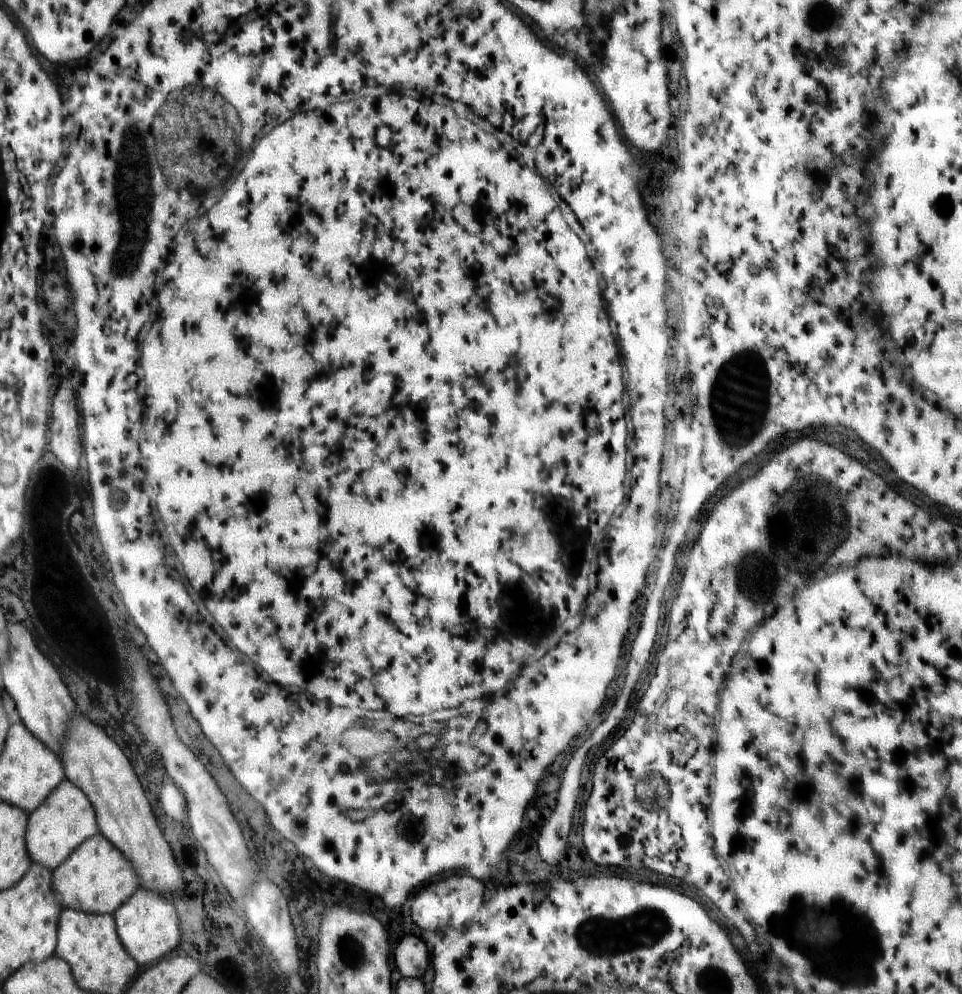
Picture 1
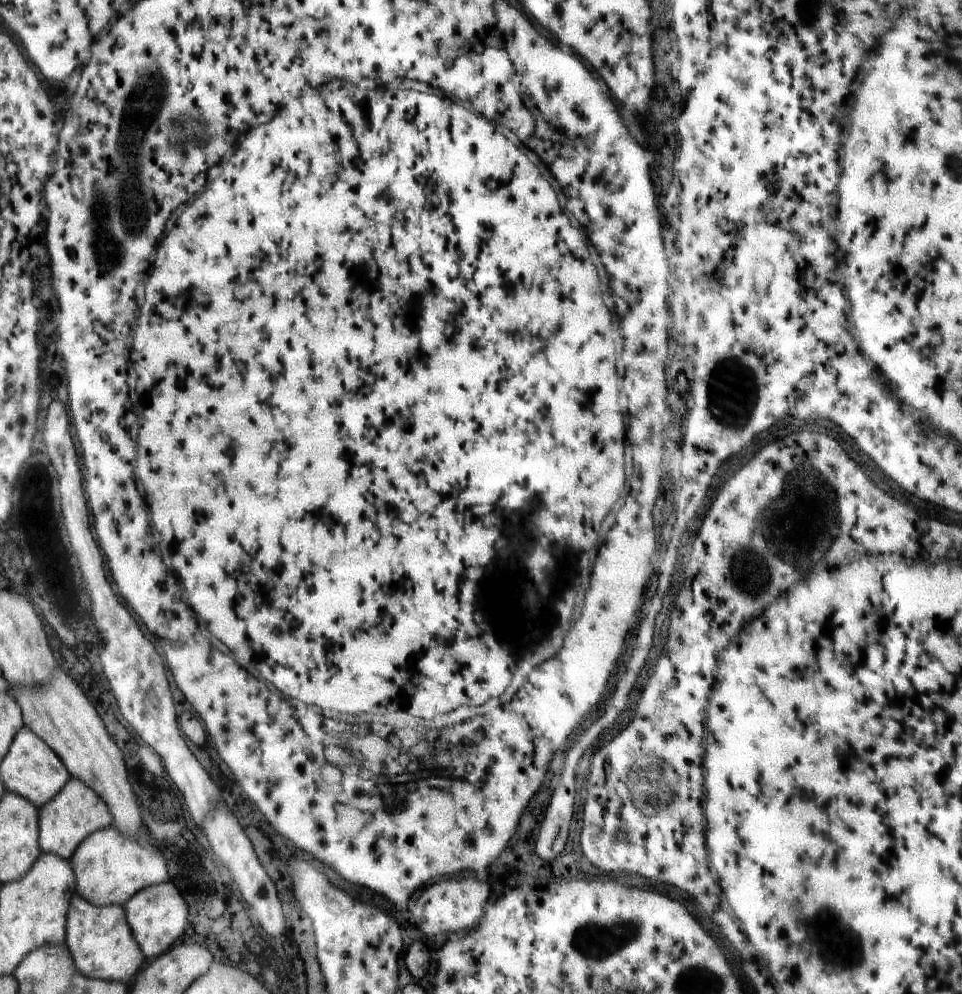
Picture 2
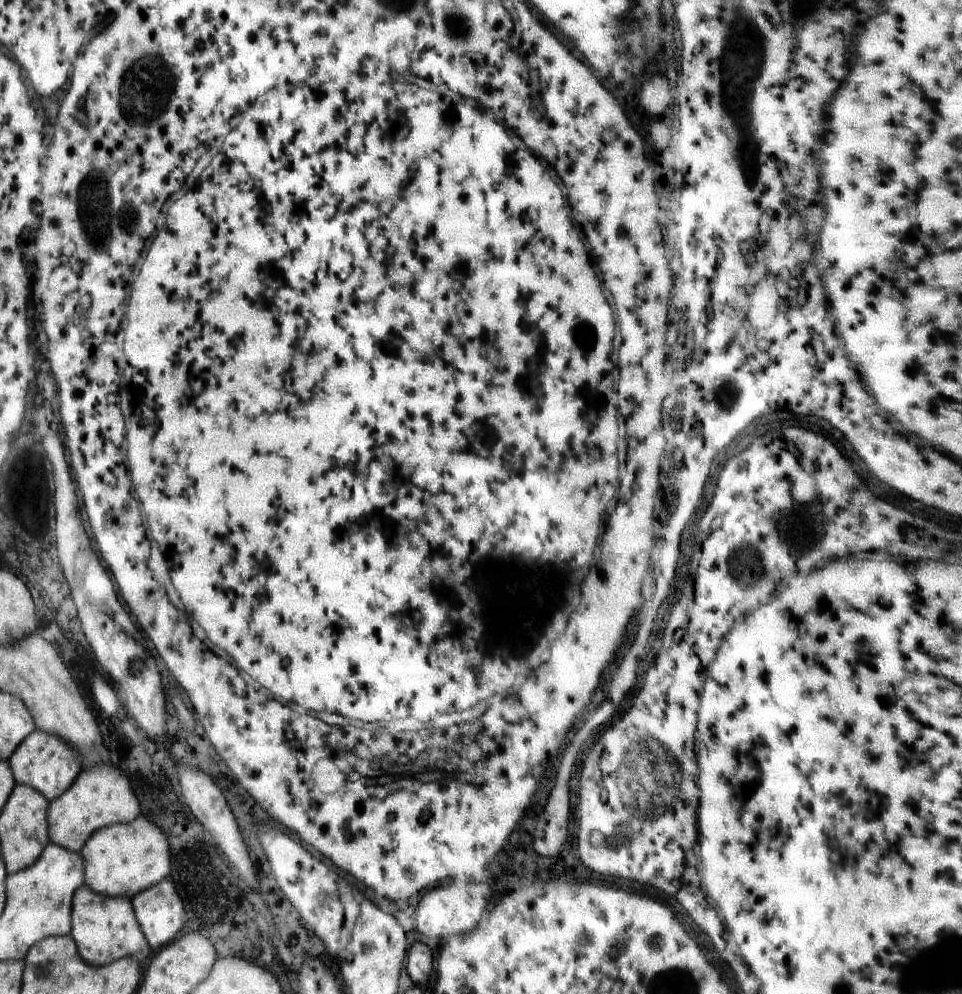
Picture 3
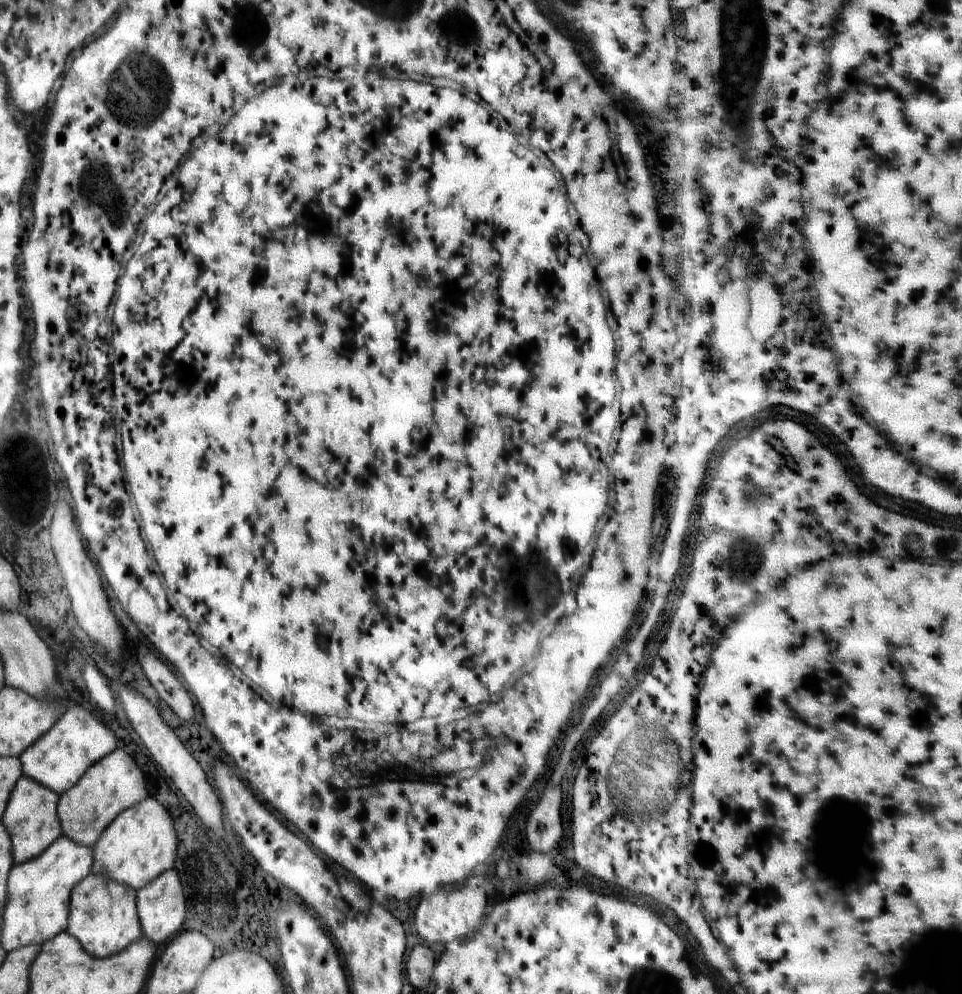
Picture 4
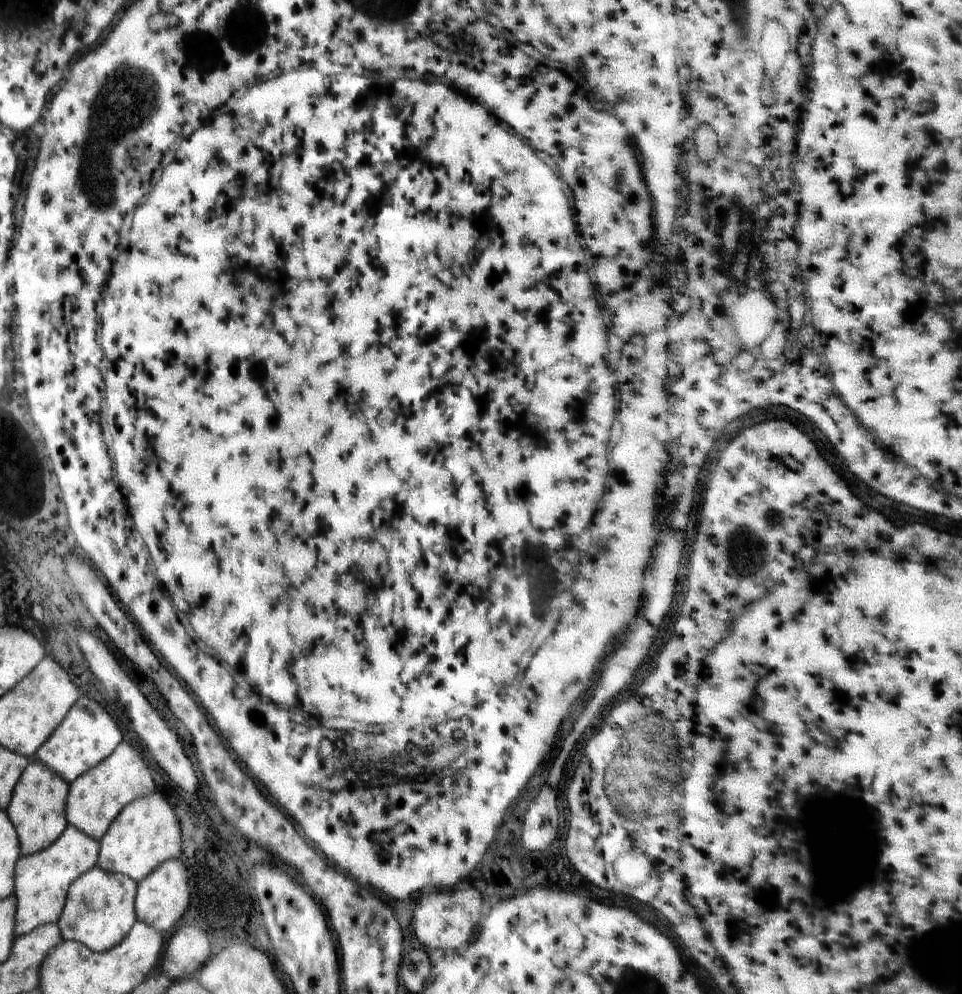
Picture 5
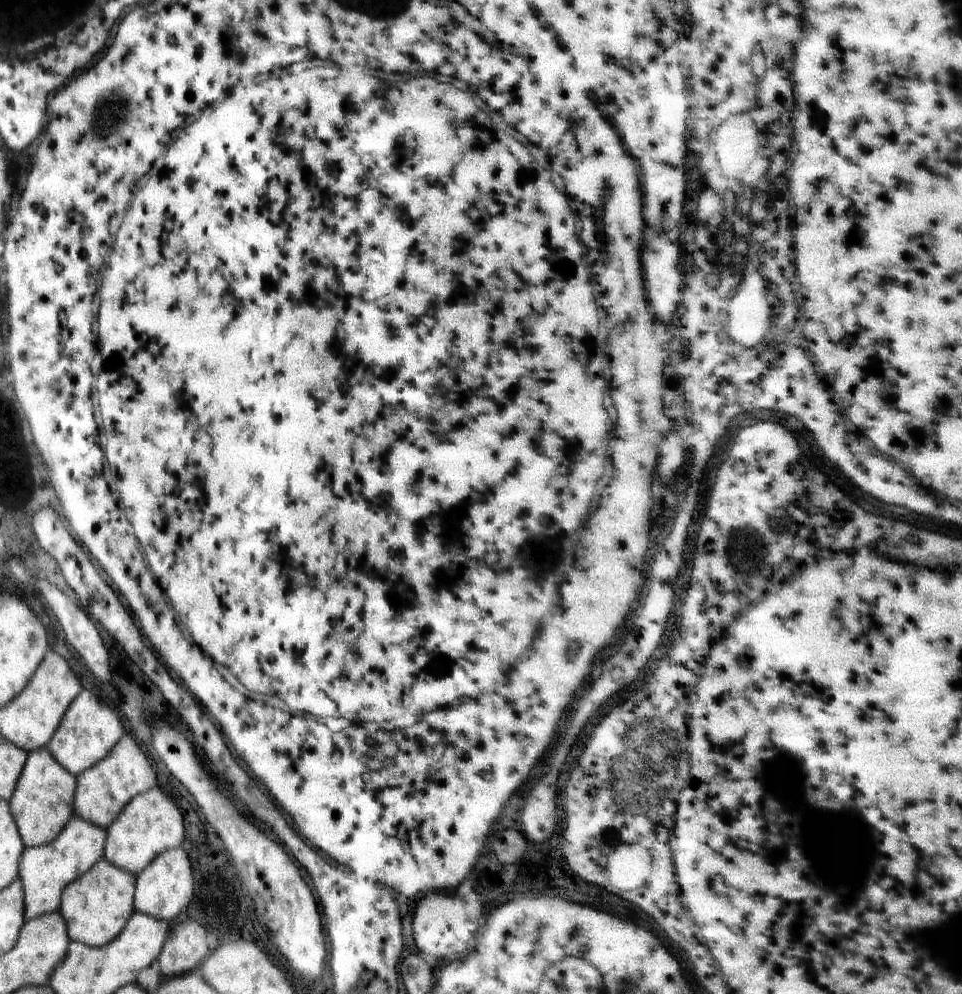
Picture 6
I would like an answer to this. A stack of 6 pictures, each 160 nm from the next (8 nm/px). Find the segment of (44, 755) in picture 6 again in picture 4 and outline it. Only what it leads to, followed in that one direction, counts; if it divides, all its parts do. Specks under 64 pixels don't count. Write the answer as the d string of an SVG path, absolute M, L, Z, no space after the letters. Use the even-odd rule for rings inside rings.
M29 776L16 782L18 790L14 790L14 798L9 798L10 810L6 811L6 818L2 818L4 826L9 831L12 843L12 856L15 865L32 861L40 857L58 837L62 836L60 815L57 806L60 795Z

